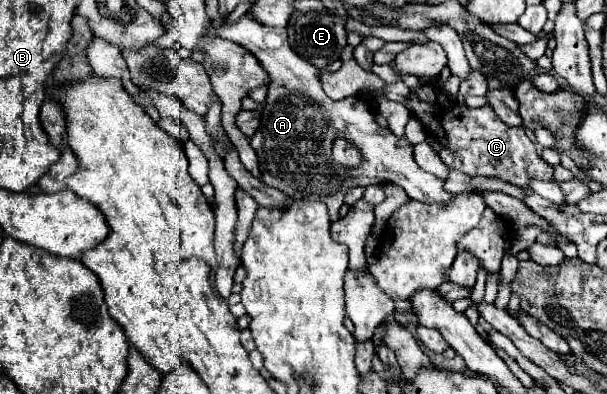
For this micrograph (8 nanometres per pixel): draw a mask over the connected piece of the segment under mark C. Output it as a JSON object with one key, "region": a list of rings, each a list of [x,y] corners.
{"region":[[[439,85],[413,87],[405,107],[409,109],[411,117],[415,117],[423,125],[425,133],[437,139],[437,143],[441,145],[439,157],[443,159],[447,167],[459,169],[461,173],[469,177],[475,177],[475,175],[499,177],[519,187],[529,187],[529,181],[533,179],[543,179],[543,181],[553,179],[553,167],[537,155],[535,143],[527,139],[525,129],[507,127],[493,113],[491,107],[469,109],[465,105],[459,105],[455,99],[447,97],[443,87]]]}

